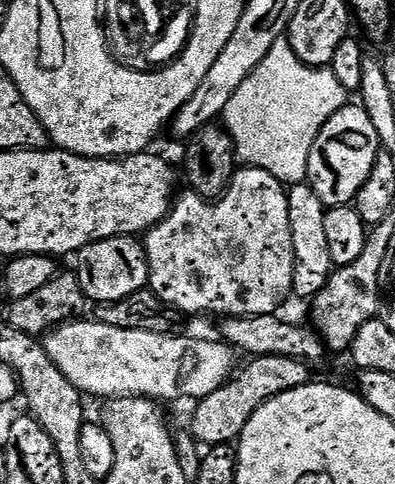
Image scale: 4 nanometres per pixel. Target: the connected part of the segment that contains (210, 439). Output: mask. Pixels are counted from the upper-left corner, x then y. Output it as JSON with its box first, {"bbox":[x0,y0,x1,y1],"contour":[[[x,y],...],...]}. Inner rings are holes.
{"bbox":[190,355,312,446],"contour":[[[268,355],[255,357],[243,370],[232,376],[217,391],[202,398],[198,402],[199,414],[192,419],[190,428],[196,441],[204,446],[225,445],[234,442],[243,433],[245,423],[270,397],[296,389],[298,385],[306,385],[312,380],[308,362],[303,359]],[[195,428],[195,429],[194,429]]]}

